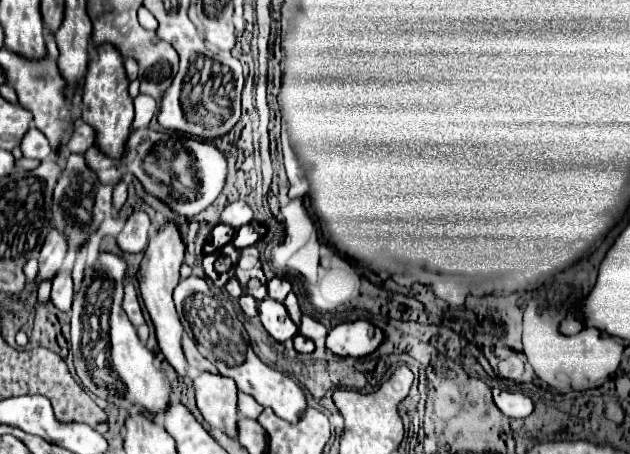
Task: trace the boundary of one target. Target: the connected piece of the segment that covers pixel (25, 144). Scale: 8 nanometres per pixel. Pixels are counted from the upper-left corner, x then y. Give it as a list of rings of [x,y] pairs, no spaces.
[[[36,126],[28,128],[28,132],[22,138],[20,150],[22,150],[24,158],[34,158],[34,160],[44,160],[44,158],[48,158],[52,154],[48,138]]]

